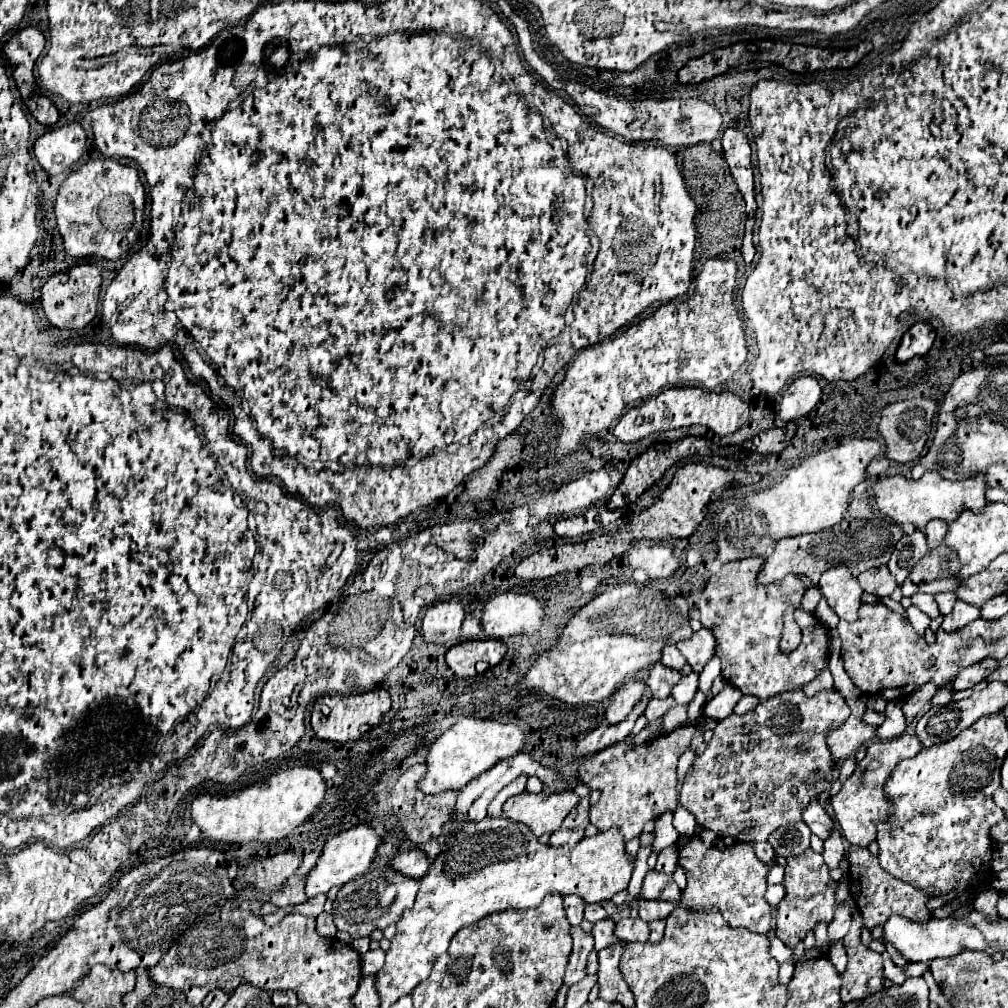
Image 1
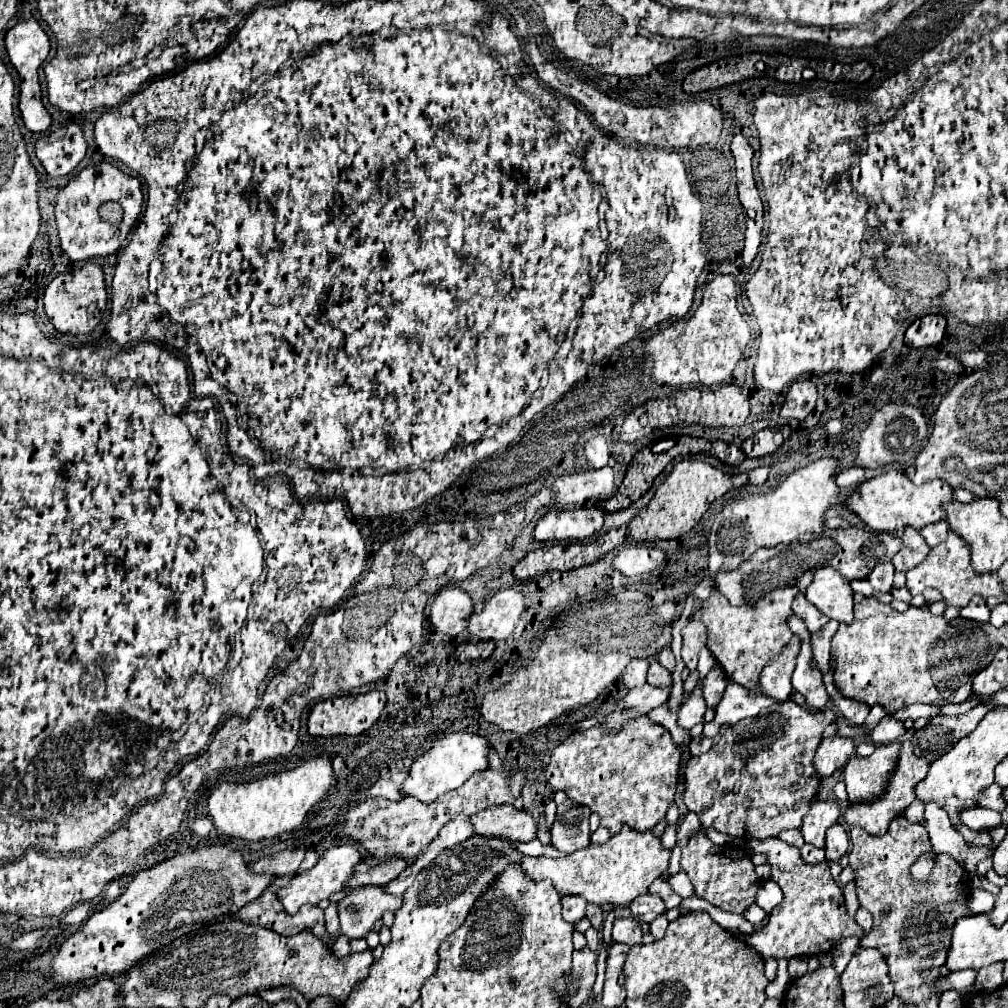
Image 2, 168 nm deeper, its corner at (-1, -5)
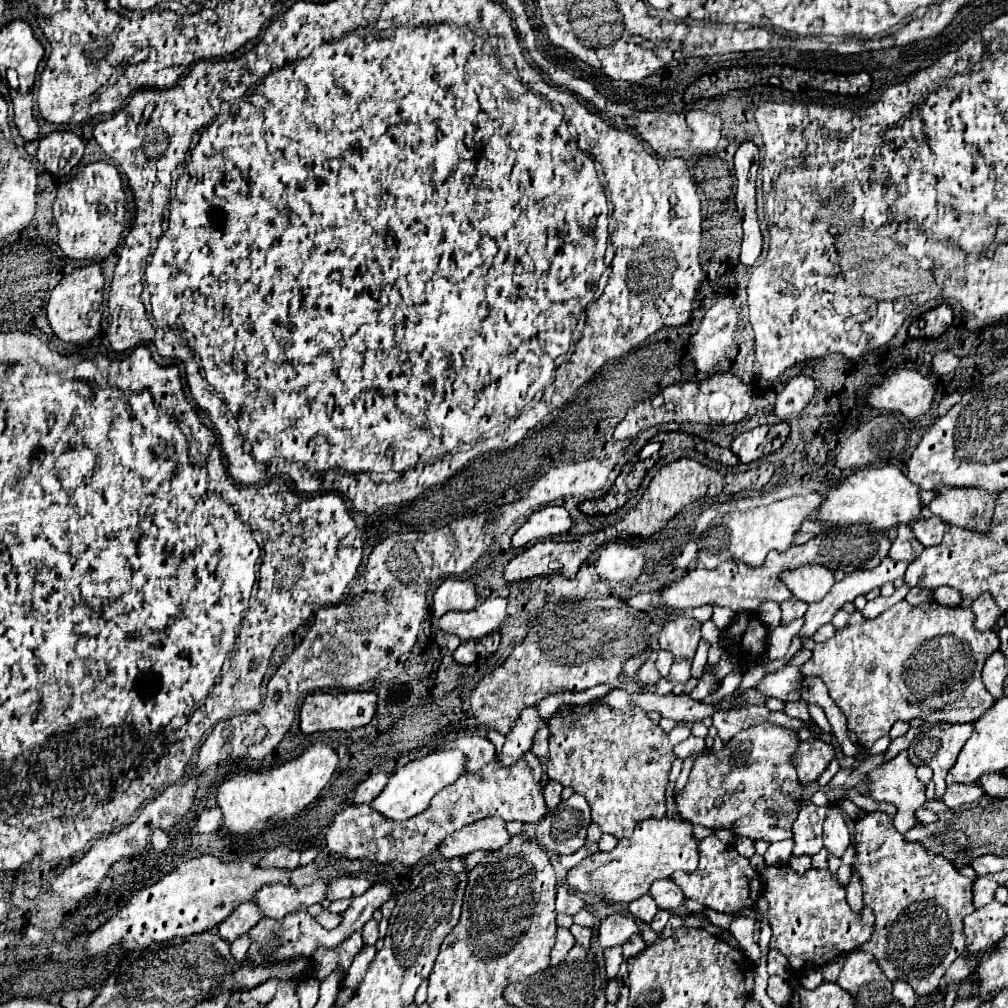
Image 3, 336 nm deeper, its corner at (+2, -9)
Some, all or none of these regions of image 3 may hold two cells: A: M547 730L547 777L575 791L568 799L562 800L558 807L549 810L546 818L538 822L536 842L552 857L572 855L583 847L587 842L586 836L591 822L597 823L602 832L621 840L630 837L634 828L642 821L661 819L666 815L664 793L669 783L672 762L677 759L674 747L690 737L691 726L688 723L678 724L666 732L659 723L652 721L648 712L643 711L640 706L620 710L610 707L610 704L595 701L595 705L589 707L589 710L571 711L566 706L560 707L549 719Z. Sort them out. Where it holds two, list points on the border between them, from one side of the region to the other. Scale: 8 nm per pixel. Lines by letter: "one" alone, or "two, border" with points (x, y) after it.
A: two, border (574, 792), (578, 792), (589, 805), (591, 821)

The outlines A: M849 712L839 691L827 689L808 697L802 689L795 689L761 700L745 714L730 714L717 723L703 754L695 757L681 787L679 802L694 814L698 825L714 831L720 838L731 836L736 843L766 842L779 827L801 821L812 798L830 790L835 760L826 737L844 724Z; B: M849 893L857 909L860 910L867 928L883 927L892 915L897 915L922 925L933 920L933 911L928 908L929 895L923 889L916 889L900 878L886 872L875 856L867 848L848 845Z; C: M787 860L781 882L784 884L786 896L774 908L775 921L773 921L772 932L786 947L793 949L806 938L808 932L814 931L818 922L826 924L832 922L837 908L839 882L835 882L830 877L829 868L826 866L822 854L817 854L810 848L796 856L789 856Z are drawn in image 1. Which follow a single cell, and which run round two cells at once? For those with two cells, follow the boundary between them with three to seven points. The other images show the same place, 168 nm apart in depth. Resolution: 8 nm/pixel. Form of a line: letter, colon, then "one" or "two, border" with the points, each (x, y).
A: one
B: one
C: one

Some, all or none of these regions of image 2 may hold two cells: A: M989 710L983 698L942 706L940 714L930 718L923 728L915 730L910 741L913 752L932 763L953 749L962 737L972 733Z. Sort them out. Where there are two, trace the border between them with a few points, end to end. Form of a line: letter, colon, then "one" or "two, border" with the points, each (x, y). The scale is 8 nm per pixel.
A: two, border (983, 702), (978, 702), (959, 714), (940, 714)

